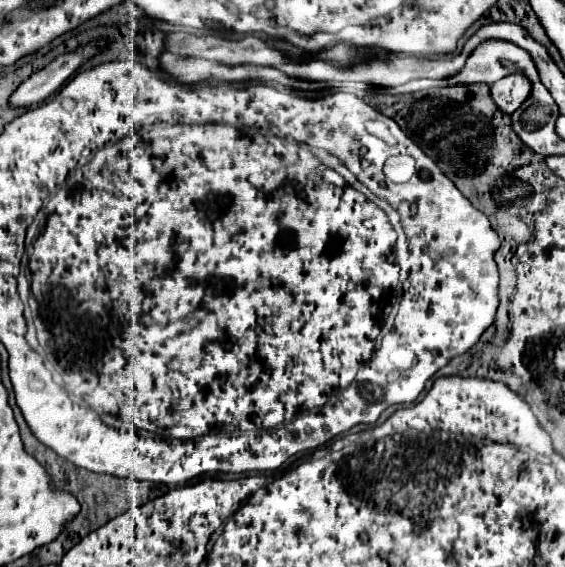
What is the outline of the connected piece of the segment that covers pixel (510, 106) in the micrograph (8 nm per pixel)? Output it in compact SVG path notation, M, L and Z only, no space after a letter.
M509 75L501 81L491 85L491 97L497 103L497 107L505 113L513 113L525 103L525 97L529 97L529 79L525 75Z

